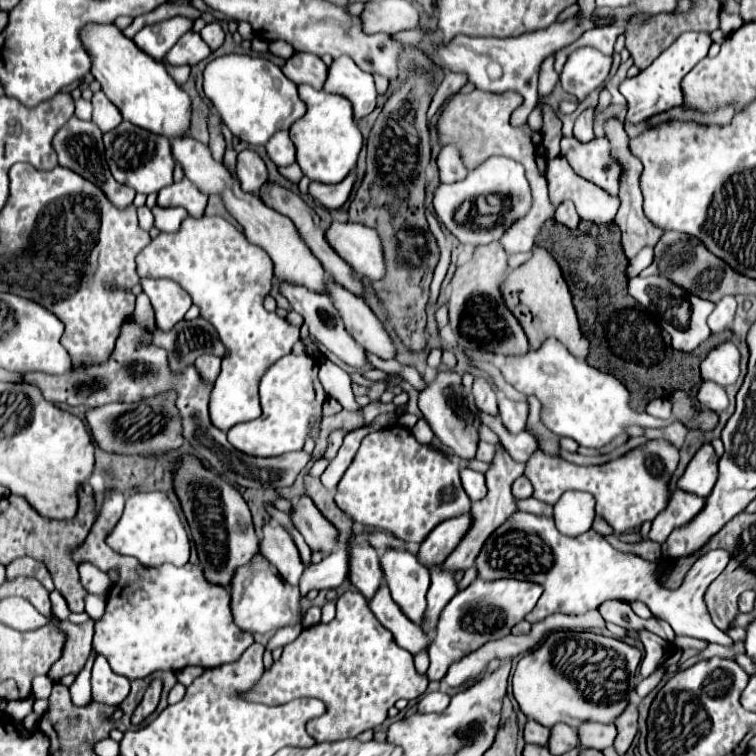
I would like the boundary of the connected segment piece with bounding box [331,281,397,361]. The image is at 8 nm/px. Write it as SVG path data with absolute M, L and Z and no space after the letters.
M331 281L331 299L339 313L343 313L343 321L349 333L361 347L385 361L397 357L395 339L361 297L351 297L351 293L339 289L339 285Z

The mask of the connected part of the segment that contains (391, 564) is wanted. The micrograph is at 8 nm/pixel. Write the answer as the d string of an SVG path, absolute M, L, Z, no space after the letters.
M383 549L379 551L381 557L381 565L383 565L383 573L387 573L387 587L391 589L391 597L395 599L395 603L401 607L401 611L417 625L423 625L425 621L425 611L427 611L427 589L429 589L429 569L419 563L419 559L413 553L407 551L393 551L393 549Z

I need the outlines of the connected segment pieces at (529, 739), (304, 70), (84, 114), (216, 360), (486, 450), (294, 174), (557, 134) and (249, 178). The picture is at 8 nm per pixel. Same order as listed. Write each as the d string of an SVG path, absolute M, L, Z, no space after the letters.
M531 719L527 721L527 725L525 725L525 743L547 747L549 737L551 737L551 731L547 727L543 727L543 725L539 725L537 721L531 721Z
M307 51L289 57L287 63L281 67L281 71L293 83L307 83L315 89L323 89L323 83L327 79L327 65L321 61L321 57Z
M77 99L75 101L75 117L87 121L87 119L91 119L91 113L93 113L91 101L85 101L85 99Z
M201 355L195 361L195 367L199 367L199 373L203 373L203 377L207 377L207 381L215 381L219 375L219 367L221 367L221 357L217 355Z
M481 441L481 443L479 443L479 449L477 449L477 459L479 459L479 461L493 461L495 449L497 449L495 445Z
M295 163L295 165L289 165L289 167L279 167L279 173L285 177L285 179L289 179L291 183L299 183L301 179L303 179L303 171L301 171L301 167Z
M541 105L543 113L543 143L547 149L547 155L557 157L559 155L559 141L561 141L561 121L553 113L549 105Z
M249 149L237 155L237 177L239 177L241 189L247 193L259 193L259 189L269 181L263 159Z

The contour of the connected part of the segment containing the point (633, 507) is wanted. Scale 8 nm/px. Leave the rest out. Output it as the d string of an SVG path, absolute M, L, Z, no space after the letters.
M649 441L647 445L629 451L625 457L597 467L573 465L561 457L549 457L543 451L535 451L527 461L527 479L535 489L535 497L543 503L555 505L569 489L587 491L597 501L597 515L601 515L617 535L639 529L643 523L653 521L671 499L671 477L679 463L679 451L669 441Z

